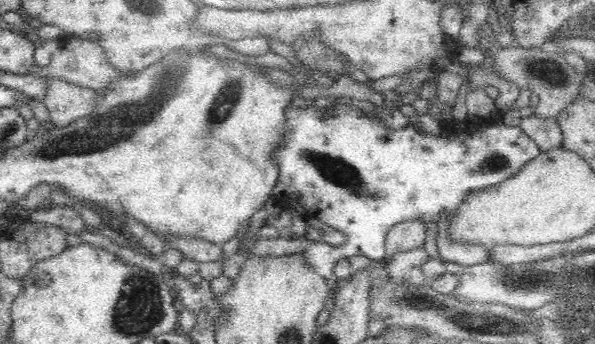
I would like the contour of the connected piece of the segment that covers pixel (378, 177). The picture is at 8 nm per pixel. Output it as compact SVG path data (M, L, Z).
M349 100L331 109L336 111L335 115L327 113L323 108L308 107L300 102L289 107L286 110L288 131L285 144L270 158L279 171L276 193L283 210L289 208L293 200L298 200L306 214L313 214L329 228L340 230L346 237L346 242L339 246L315 241L302 254L304 263L313 272L326 278L331 295L342 286L333 270L339 260L363 255L374 263L381 262L385 258L385 236L395 224L419 219L426 227L427 222L437 222L443 214L450 221L456 208L471 191L498 185L542 154L539 146L525 134L520 125L505 125L502 112L499 111L485 119L467 115L458 124L451 126L449 122L443 122L440 134L434 136L421 129L417 131L410 124L399 130L389 130L375 119L370 120L367 115L362 115L365 109L366 113L370 113L369 108Z

